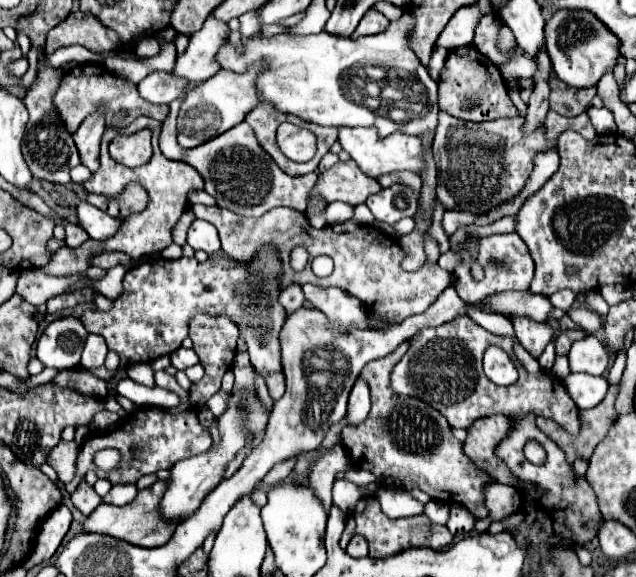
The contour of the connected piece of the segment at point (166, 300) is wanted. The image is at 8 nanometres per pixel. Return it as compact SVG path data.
M264 250L248 266L226 258L208 258L206 262L198 262L196 258L158 258L126 272L124 292L112 300L110 312L84 312L80 320L88 332L104 336L108 348L118 352L122 364L116 378L122 378L126 368L134 362L152 362L178 350L188 336L188 320L194 314L224 314L240 328L248 344L250 362L266 380L272 372L282 372L278 334L284 326L286 312L278 304L278 276L280 260L272 250Z

